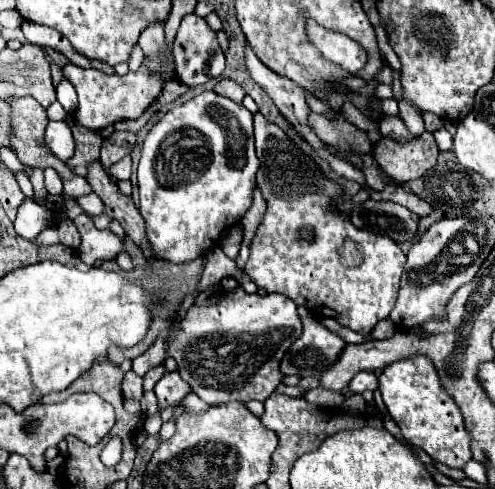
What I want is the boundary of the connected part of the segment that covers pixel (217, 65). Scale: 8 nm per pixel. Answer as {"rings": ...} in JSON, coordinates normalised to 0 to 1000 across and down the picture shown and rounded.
{"rings":[[[380,29],[372,33],[364,61],[352,78],[347,90],[347,110],[356,123],[356,155],[368,172],[392,180],[404,172],[416,172],[428,160],[440,160],[453,147],[453,106],[440,90],[436,65],[416,49],[412,37],[396,33],[396,29]]]}

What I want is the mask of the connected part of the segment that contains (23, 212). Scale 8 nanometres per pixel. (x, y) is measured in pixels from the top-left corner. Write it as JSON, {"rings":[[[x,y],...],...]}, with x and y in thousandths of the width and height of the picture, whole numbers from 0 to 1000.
{"rings":[[[53,405],[48,417],[40,421],[36,446],[28,450],[28,466],[32,466],[36,483],[44,483],[53,491],[69,491],[81,470],[101,462],[101,454],[105,454],[105,434],[89,417],[77,417],[77,413]]]}

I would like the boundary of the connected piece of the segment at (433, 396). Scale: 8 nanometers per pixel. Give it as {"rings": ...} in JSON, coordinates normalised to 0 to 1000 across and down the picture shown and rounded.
{"rings":[[[832,728],[816,740],[780,748],[768,765],[768,806],[792,859],[808,871],[812,892],[828,908],[848,912],[873,941],[885,941],[909,957],[937,957],[949,941],[949,896],[937,879],[937,855],[889,789],[885,765],[865,732]]]}

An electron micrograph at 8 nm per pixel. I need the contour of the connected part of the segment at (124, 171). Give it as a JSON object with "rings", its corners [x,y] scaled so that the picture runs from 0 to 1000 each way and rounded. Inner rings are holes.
{"rings":[[[255,319],[242,331],[226,335],[218,344],[218,356],[230,360],[234,368],[263,368],[263,339],[267,339],[267,327],[263,327],[263,319]]]}

